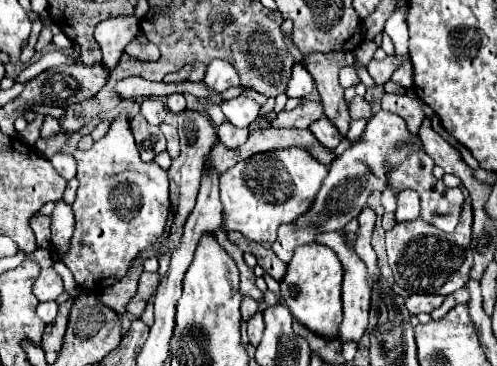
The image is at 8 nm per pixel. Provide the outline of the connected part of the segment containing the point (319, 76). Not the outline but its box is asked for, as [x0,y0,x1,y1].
[302,51,353,135]

